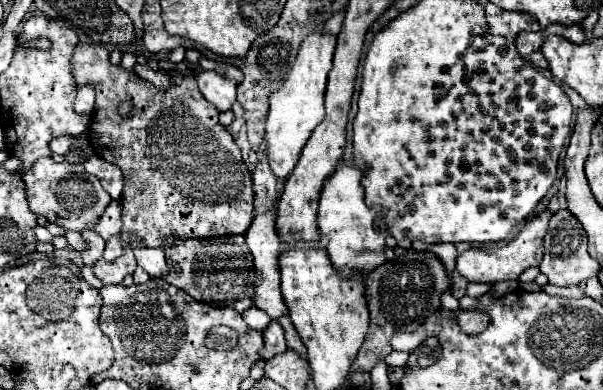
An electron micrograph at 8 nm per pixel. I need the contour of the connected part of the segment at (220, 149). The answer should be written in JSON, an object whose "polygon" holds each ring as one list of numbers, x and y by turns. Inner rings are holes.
{"polygon":[[80,42,72,56,72,74,76,84,92,84,96,90,96,110,92,114,92,124,88,132,90,144,94,146,98,156,114,162,126,178,124,192,120,198,122,228,134,228,134,232,132,230,120,232,124,248,124,254,120,258,116,258,114,262,98,260,94,264,94,274,104,284,120,284,138,266,130,242,132,234,140,238,140,242,146,248,154,248,160,252,176,250,178,240,246,234,246,230,254,220,252,214,254,192,252,192,252,174,248,172,242,160,240,148,236,146,232,134,218,122,218,110,210,102,206,102,206,98,200,94,196,78,186,78,182,74,176,74,172,86,166,92,160,92,158,88,140,80,136,74,124,70,122,66,112,66,108,54,110,52,106,46,90,46],[122,100,134,104,134,112,130,118,118,116,116,108]]}

